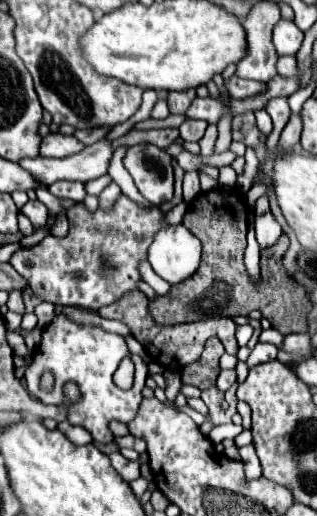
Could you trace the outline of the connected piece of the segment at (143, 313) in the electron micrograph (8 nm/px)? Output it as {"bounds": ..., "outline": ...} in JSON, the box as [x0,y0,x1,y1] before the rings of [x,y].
{"bounds":[101,290,239,370],"outline":[[[131,290],[127,292],[125,296],[121,296],[113,306],[105,306],[105,310],[101,310],[101,316],[103,318],[113,318],[113,320],[119,320],[123,324],[129,326],[131,334],[145,346],[147,354],[151,360],[159,362],[165,370],[183,370],[187,364],[193,364],[193,362],[199,362],[201,360],[201,352],[205,348],[205,342],[213,336],[217,336],[225,350],[229,354],[237,354],[239,350],[239,344],[235,340],[235,322],[231,318],[221,318],[221,316],[213,316],[213,318],[203,318],[203,320],[197,320],[197,322],[185,322],[185,324],[177,324],[177,326],[157,326],[149,312],[147,312],[147,304],[149,304],[149,298],[139,292],[139,290]]]}

